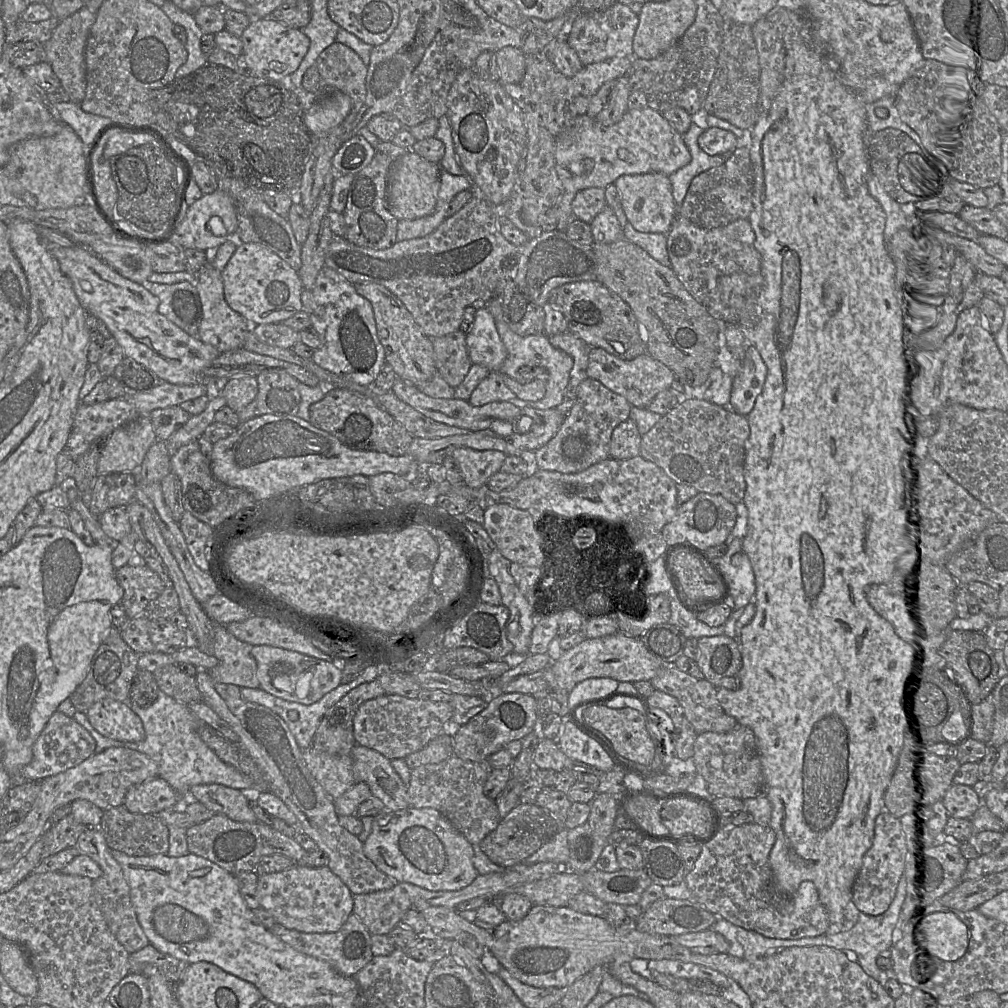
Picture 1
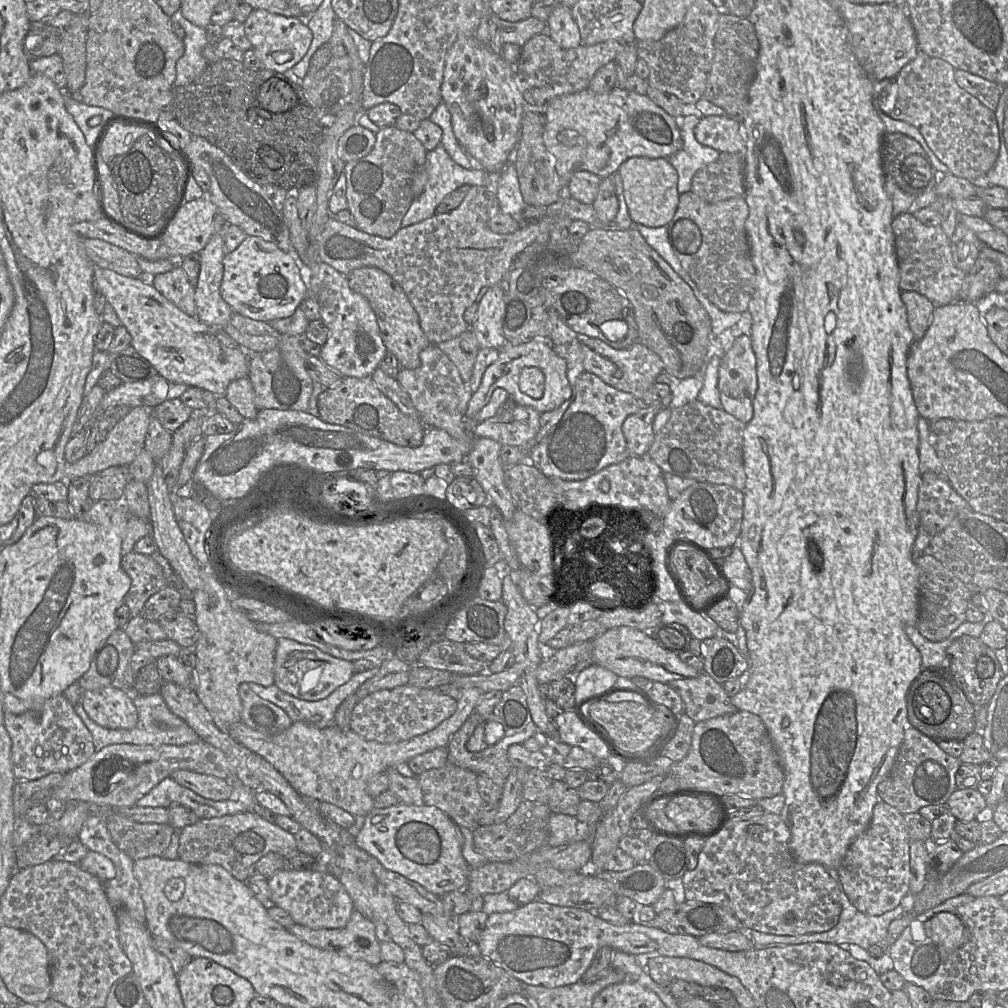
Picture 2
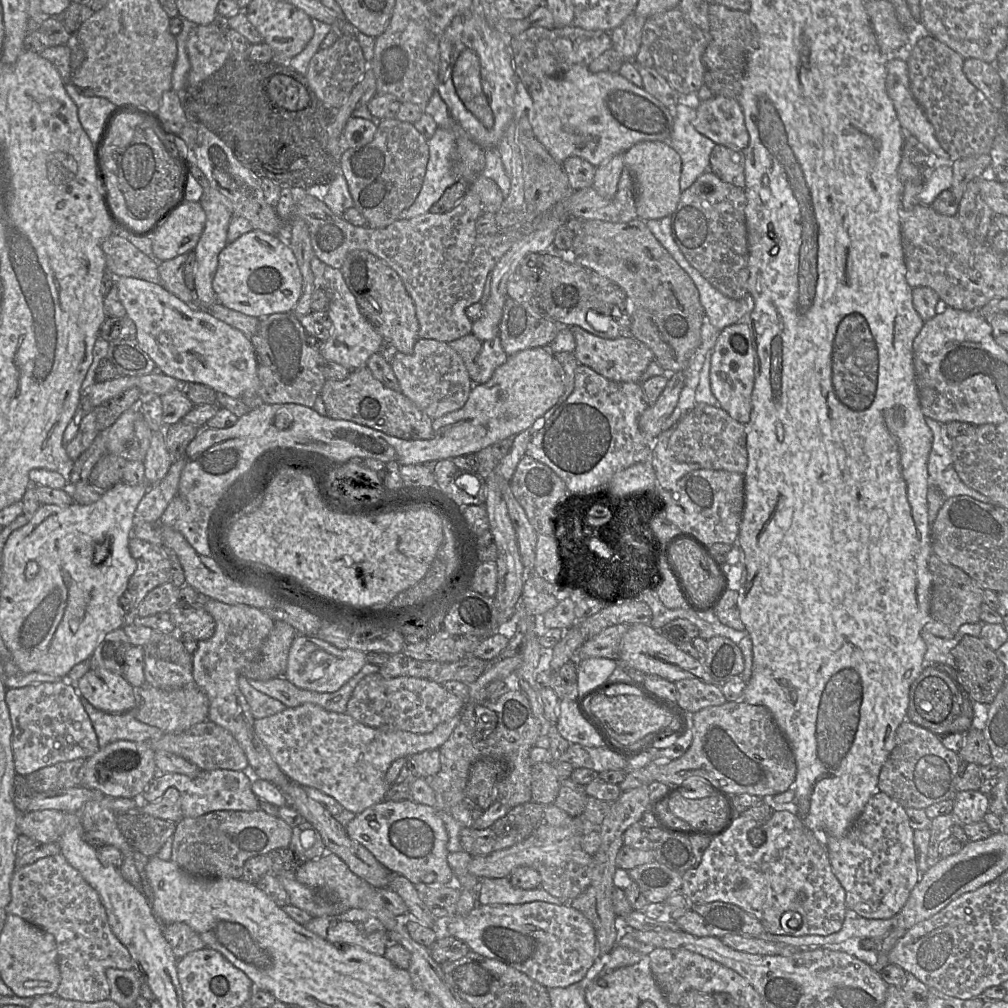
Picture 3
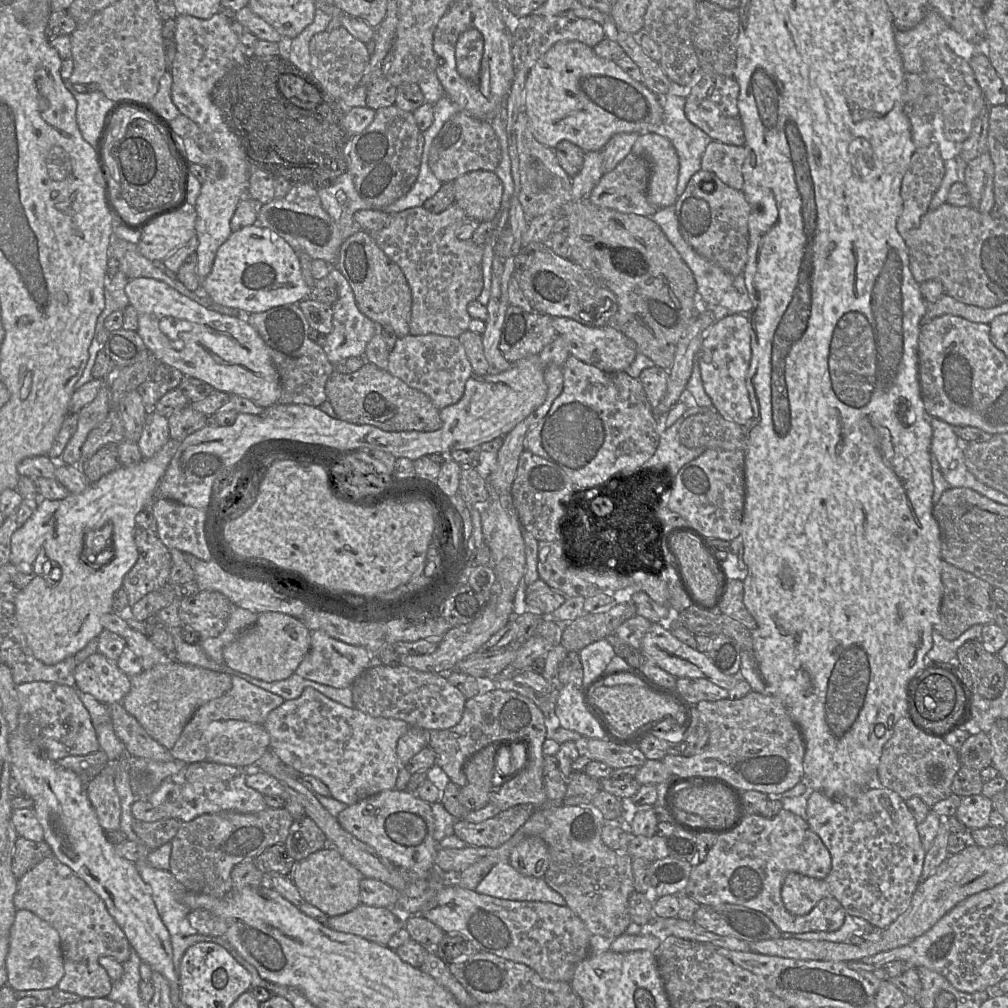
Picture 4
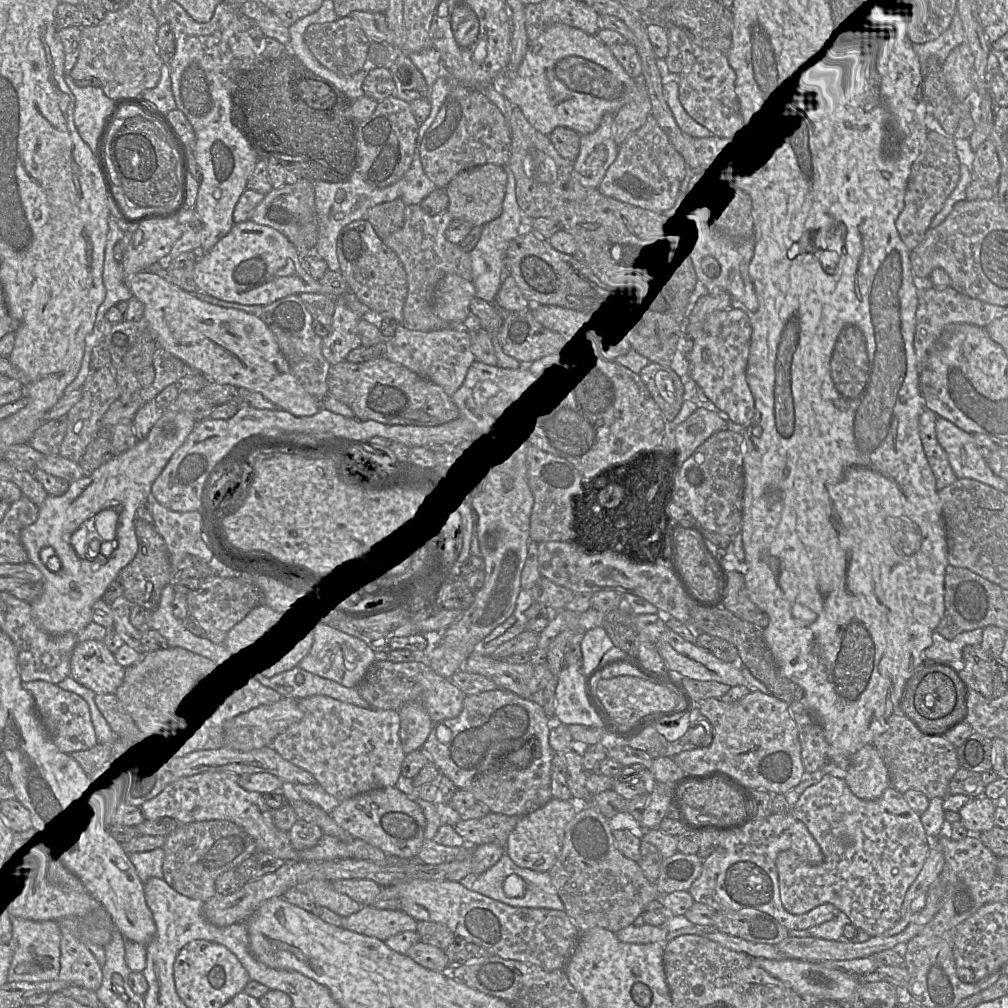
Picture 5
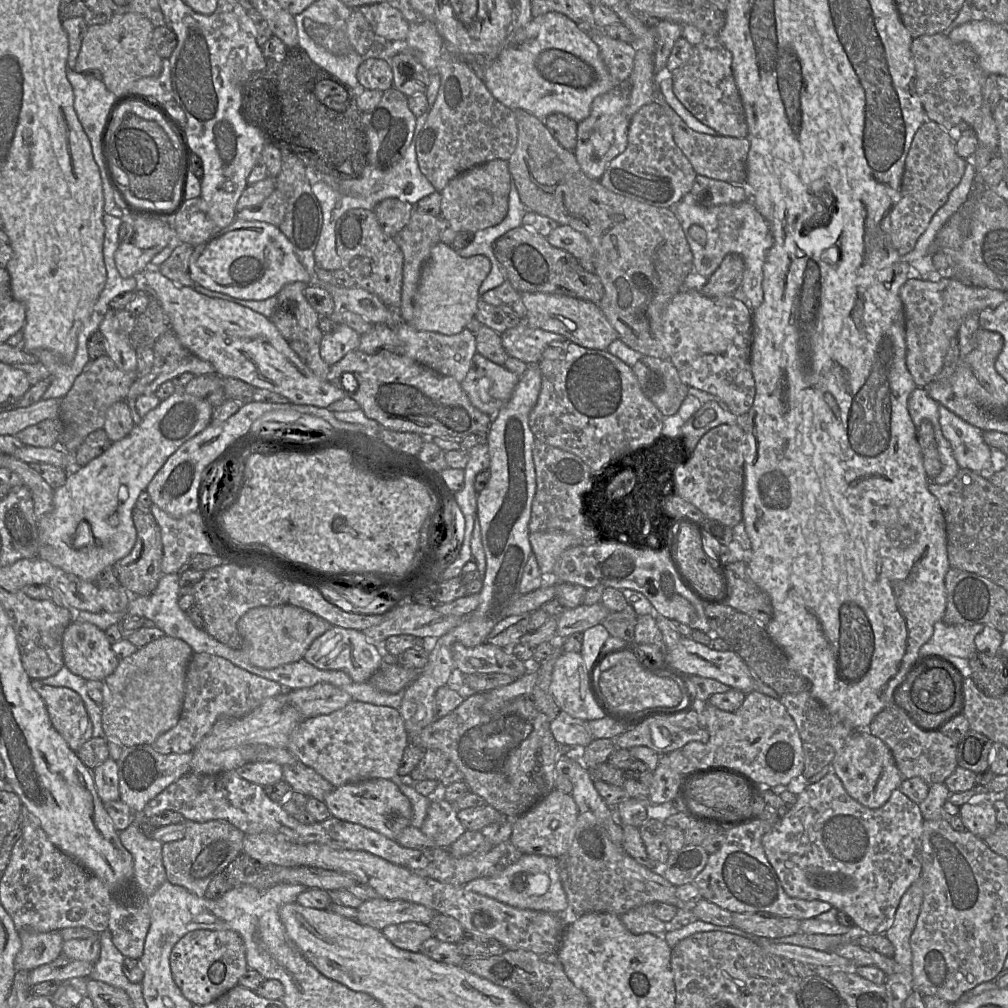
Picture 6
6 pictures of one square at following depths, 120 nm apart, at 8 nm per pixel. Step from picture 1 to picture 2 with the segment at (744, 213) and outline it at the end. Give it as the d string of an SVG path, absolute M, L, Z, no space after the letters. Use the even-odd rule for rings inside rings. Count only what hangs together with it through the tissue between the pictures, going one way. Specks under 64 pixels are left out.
M720 152L717 161L707 164L694 174L691 191L709 203L744 196L743 153Z

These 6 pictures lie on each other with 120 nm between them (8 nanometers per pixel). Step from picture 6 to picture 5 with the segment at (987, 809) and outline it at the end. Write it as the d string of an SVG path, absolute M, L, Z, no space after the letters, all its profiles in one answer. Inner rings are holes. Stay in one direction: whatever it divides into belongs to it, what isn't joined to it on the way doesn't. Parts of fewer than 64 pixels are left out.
M985 795L972 799L958 813L969 834L981 834L995 826L995 802Z

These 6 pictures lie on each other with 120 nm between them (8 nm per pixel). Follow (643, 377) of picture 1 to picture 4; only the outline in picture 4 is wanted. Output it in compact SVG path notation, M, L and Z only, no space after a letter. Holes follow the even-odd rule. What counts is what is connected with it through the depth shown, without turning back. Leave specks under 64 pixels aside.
M554 317L552 324L563 338L570 355L605 372L626 372L638 353L635 342L610 325L588 326L567 317Z

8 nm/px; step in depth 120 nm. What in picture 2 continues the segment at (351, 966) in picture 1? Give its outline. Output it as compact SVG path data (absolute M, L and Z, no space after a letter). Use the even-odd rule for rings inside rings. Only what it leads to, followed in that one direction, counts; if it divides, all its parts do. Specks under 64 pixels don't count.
M354 910L344 928L312 929L294 924L288 931L307 944L377 966L381 961L380 942L372 919Z

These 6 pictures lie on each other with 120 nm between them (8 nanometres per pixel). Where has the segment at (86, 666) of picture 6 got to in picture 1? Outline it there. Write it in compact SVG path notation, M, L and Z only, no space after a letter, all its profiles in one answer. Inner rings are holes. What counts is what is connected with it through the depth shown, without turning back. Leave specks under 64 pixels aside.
M105 698L94 703L86 715L92 727L107 738L124 742L145 739L143 723L128 702Z

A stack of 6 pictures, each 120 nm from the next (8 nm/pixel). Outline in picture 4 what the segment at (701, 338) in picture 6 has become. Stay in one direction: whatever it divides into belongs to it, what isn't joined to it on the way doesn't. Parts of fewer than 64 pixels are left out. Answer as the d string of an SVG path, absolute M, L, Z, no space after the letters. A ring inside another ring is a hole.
M740 314L726 315L715 320L704 335L698 352L698 363L706 394L714 408L738 425L746 425L753 409L746 387L746 375L751 361L751 323Z

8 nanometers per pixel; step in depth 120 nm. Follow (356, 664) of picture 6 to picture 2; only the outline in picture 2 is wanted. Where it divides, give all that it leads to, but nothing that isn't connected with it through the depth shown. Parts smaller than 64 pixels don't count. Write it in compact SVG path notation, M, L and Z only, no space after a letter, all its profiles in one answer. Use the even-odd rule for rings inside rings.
M280 638L274 663L274 684L283 692L298 699L317 701L328 697L354 675L353 663L333 657L318 648L297 641Z

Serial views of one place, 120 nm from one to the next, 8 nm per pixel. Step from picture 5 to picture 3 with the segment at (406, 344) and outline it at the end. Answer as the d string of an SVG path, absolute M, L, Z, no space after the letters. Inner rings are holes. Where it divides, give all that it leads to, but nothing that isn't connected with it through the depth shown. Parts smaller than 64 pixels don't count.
M417 339L411 354L398 351L391 367L402 393L433 420L462 408L474 385L461 356L446 342L434 339Z

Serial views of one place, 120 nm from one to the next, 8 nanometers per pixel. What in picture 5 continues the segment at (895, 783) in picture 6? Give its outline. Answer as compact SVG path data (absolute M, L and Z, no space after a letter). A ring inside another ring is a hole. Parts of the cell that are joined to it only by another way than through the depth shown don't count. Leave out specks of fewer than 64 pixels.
M873 744L850 757L843 779L856 797L867 801L880 798L891 786L887 767Z

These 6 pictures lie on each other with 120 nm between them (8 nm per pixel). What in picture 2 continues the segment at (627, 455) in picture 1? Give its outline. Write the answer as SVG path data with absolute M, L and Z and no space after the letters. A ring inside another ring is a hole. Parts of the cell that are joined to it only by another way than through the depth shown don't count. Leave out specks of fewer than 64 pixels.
M661 403L644 406L626 418L622 425L622 432L631 456L647 456L655 438L653 421L657 413L663 408L665 407Z

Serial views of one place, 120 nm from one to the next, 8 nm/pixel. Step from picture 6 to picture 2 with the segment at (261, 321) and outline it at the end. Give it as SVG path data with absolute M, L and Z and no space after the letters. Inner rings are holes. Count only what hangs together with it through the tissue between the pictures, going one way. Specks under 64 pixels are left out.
M96 267L94 271L95 292L103 294L107 302L114 308L121 324L130 333L131 345L147 359L165 379L178 384L203 388L216 397L225 397L229 383L235 379L249 375L250 353L248 354L236 343L223 327L205 324L197 317L188 316L166 299L153 285L139 278L122 276L112 270Z

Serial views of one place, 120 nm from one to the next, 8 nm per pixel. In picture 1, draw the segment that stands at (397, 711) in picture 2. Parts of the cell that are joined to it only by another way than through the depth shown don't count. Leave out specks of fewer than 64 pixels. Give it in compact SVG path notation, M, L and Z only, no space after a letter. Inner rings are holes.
M383 695L365 701L353 718L356 744L370 748L389 760L405 759L421 750L440 733L450 727L452 708L449 702L434 702L400 695Z

